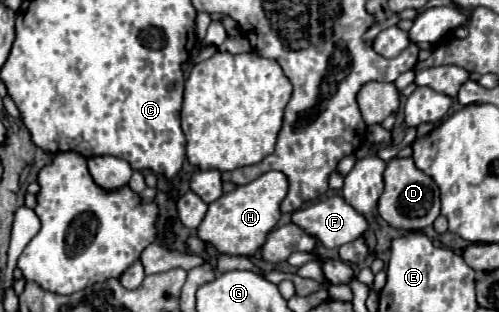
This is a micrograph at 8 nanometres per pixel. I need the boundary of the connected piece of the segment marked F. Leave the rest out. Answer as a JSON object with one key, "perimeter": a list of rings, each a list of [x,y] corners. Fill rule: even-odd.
{"perimeter":[[[339,195],[323,197],[293,211],[291,223],[313,235],[327,249],[355,241],[369,227],[365,217]]]}

